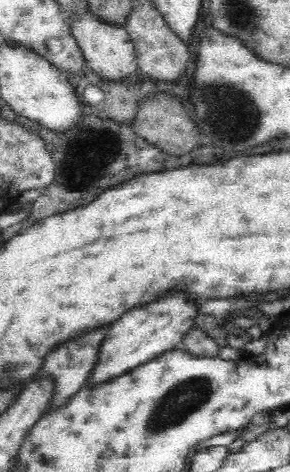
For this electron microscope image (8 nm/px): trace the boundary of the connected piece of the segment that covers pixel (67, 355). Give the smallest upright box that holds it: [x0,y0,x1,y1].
[37,329,106,413]

